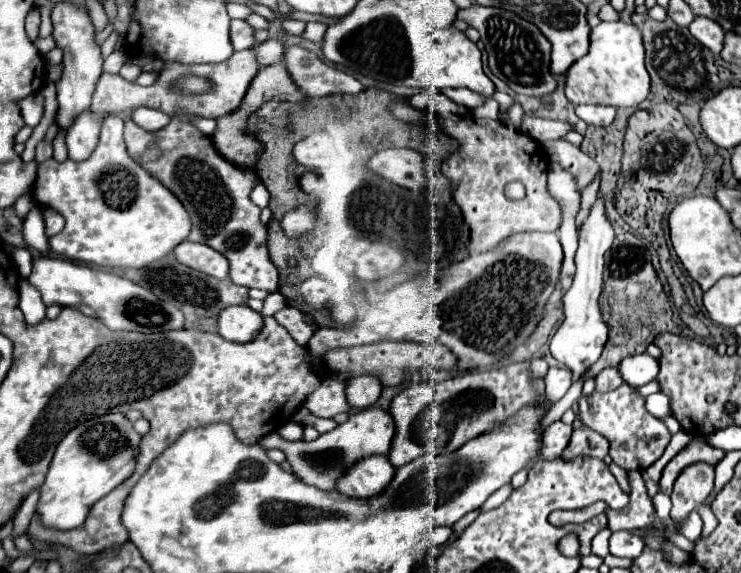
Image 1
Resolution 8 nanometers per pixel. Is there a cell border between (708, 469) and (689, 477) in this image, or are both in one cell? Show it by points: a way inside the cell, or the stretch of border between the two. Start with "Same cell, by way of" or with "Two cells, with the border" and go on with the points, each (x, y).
Same cell, by way of (707, 469)

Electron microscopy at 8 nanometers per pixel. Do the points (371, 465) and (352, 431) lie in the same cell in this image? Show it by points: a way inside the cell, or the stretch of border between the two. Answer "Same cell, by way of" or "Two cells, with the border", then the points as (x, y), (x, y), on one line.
Two cells, with the border (340, 473), (345, 471), (345, 469), (348, 469), (352, 464), (355, 464), (358, 460), (361, 460), (363, 457), (373, 456), (374, 454), (388, 455)

